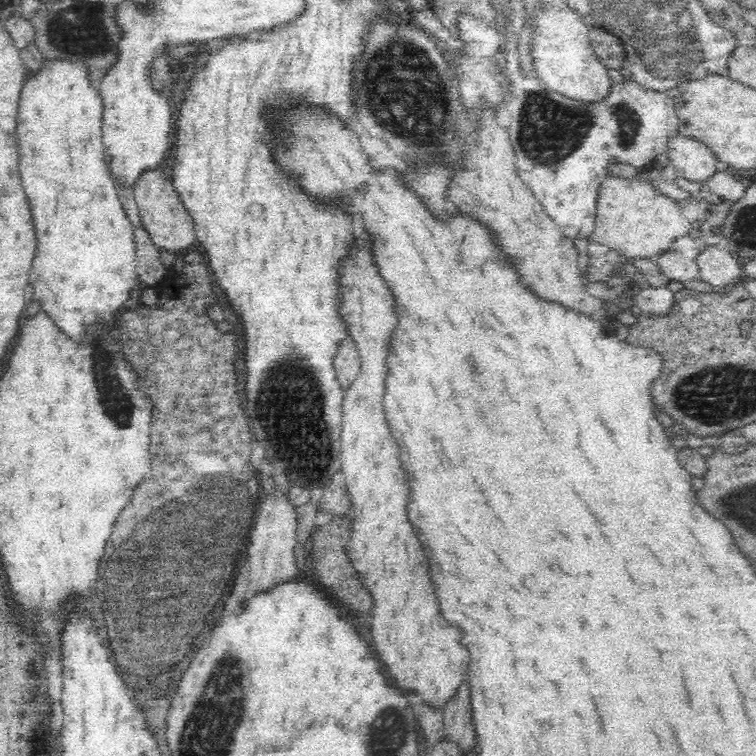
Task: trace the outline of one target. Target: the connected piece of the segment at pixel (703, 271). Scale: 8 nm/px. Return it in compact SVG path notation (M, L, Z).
M723 244L710 245L696 259L701 280L714 287L733 286L742 282L742 265Z

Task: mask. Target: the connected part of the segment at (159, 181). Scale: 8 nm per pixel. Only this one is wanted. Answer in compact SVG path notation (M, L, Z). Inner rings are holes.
M160 170L144 173L136 182L133 193L140 211L142 228L150 235L154 246L159 251L166 250L174 254L175 258L190 252L195 239L192 219L180 204L176 191L165 174Z

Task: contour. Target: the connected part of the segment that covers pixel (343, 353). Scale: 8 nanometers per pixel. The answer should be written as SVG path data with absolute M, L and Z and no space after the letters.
M351 336L346 337L340 343L334 357L333 367L338 384L342 387L343 392L346 392L354 380L358 378L361 369L359 346Z

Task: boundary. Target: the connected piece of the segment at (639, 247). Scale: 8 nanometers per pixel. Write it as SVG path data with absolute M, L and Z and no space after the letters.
M661 165L644 169L636 180L612 176L603 182L597 204L595 228L588 237L621 252L630 259L658 258L672 250L676 238L689 235L692 223L678 203L652 189L652 180L661 177Z

